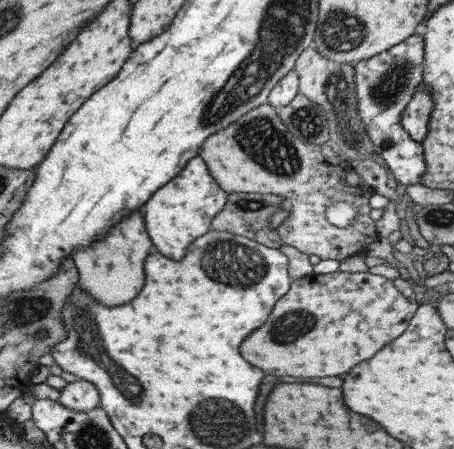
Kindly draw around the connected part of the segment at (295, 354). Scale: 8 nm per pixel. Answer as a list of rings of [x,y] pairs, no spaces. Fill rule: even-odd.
[[[312,273],[294,279],[288,293],[274,303],[268,322],[248,334],[240,348],[242,358],[274,376],[340,376],[404,333],[419,306],[419,300],[404,298],[402,289],[384,276]]]

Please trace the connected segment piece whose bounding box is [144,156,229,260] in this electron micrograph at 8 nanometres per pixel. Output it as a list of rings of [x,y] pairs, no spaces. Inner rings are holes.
[[[200,156],[192,158],[182,174],[172,178],[166,186],[162,186],[162,190],[156,190],[144,206],[148,236],[158,252],[170,260],[184,258],[186,246],[206,234],[212,228],[212,218],[226,206],[229,194],[214,182],[214,177],[208,172],[208,166]]]

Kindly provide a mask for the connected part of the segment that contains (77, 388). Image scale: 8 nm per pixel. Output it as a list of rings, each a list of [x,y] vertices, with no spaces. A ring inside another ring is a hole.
[[[87,380],[68,383],[60,390],[60,398],[58,398],[62,406],[76,412],[90,412],[99,406],[100,400],[100,392],[93,382]]]

